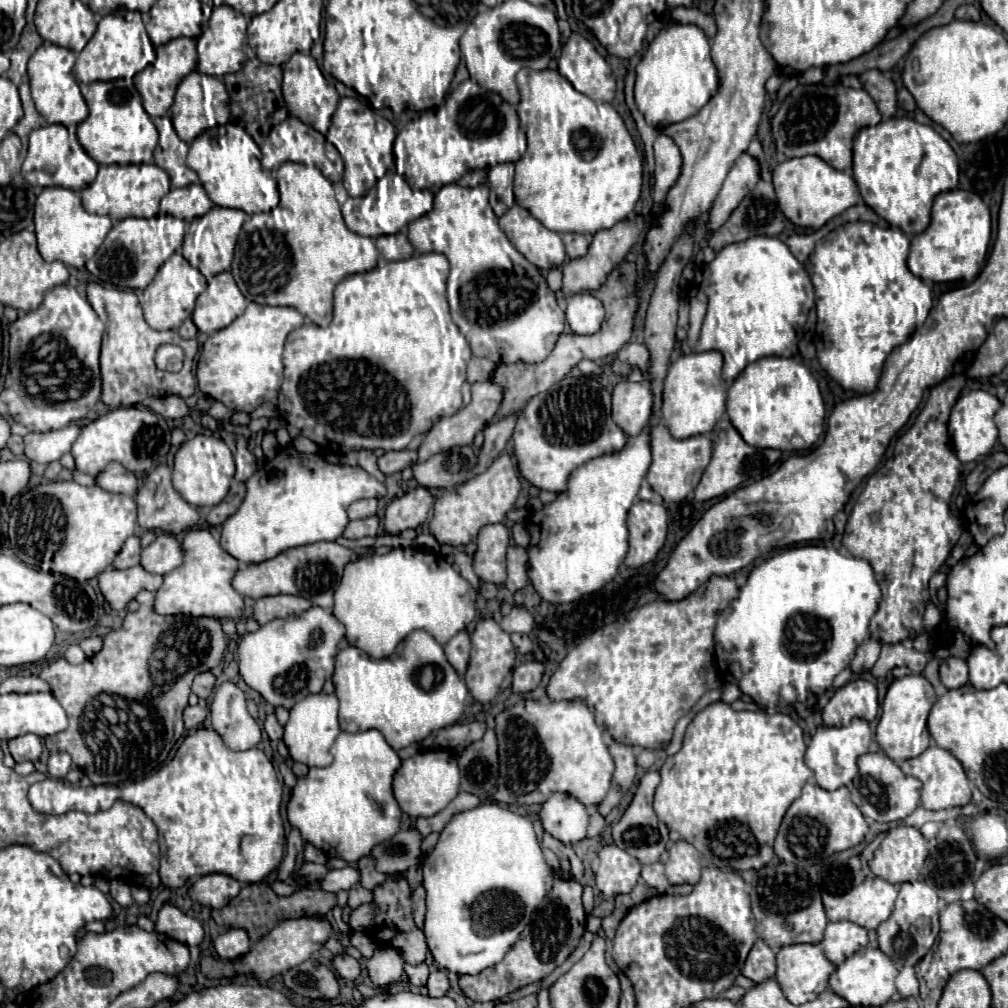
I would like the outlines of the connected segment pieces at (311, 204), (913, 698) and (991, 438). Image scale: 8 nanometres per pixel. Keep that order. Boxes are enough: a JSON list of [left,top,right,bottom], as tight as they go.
[[232,162,376,326],[876,674,936,762],[948,390,1000,462]]

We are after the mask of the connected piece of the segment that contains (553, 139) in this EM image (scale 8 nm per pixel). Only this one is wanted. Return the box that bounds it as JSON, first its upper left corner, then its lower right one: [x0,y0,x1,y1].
[514,69,642,234]

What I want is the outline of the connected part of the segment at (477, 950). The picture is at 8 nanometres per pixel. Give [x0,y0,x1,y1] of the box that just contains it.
[422,804,554,974]

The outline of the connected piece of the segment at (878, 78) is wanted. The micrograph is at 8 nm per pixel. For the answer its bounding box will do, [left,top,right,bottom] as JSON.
[860,70,896,120]

